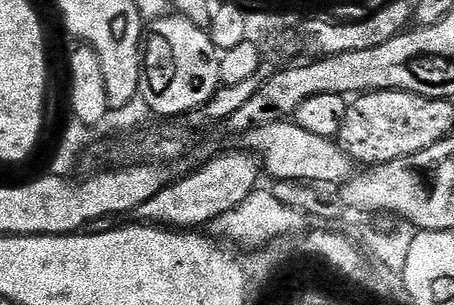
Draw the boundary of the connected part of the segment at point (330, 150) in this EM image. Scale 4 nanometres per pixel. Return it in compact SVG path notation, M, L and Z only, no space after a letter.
M279 120L276 124L258 126L243 133L242 140L249 148L245 149L258 157L263 171L267 175L269 172L273 181L301 180L343 185L354 175L353 160L342 151L335 139L318 138L318 134L302 130L302 126L298 126L295 122Z

